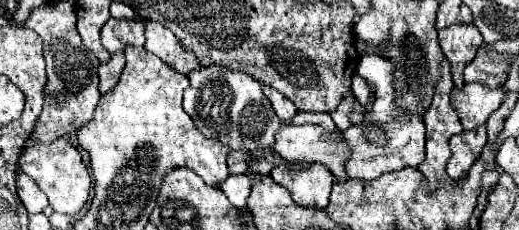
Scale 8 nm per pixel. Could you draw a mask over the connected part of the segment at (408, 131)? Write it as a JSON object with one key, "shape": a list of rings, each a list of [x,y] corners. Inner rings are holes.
{"shape":[[[364,54],[360,58],[360,64],[356,68],[356,72],[368,80],[376,84],[376,100],[374,100],[374,108],[370,114],[366,114],[364,124],[362,126],[350,126],[348,130],[342,132],[344,140],[348,142],[350,148],[350,158],[346,162],[346,174],[350,178],[360,178],[360,180],[374,180],[376,176],[384,174],[384,172],[396,172],[408,166],[418,166],[424,160],[424,122],[418,116],[410,116],[410,114],[402,114],[400,108],[394,106],[394,88],[392,88],[392,62],[384,60],[382,56],[376,54]],[[366,124],[376,124],[382,126],[386,136],[388,136],[388,144],[382,148],[376,148],[372,144],[368,144],[364,140],[364,128]]]}

